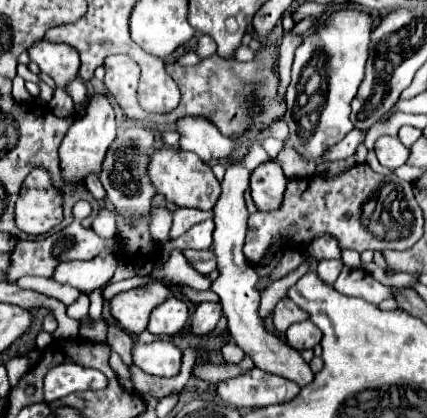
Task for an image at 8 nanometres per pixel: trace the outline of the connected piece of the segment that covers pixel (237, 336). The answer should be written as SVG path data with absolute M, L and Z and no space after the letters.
M236 164L226 170L226 176L222 180L222 194L214 206L216 230L214 230L212 252L216 256L216 264L218 264L216 270L220 276L212 282L210 290L218 294L222 306L224 306L224 316L228 320L228 332L230 332L232 340L236 344L240 344L240 348L246 354L252 356L254 364L270 374L284 376L284 378L296 382L300 388L304 388L314 380L314 372L310 370L310 366L304 362L304 358L300 356L300 352L296 348L292 348L288 342L284 342L282 338L278 338L276 334L272 334L264 328L264 320L258 314L260 290L256 286L260 282L260 276L248 264L248 260L244 260L244 254L242 254L244 236L246 236L246 220L248 220L248 210L244 204L244 190L248 186L250 186L250 172L246 168Z

